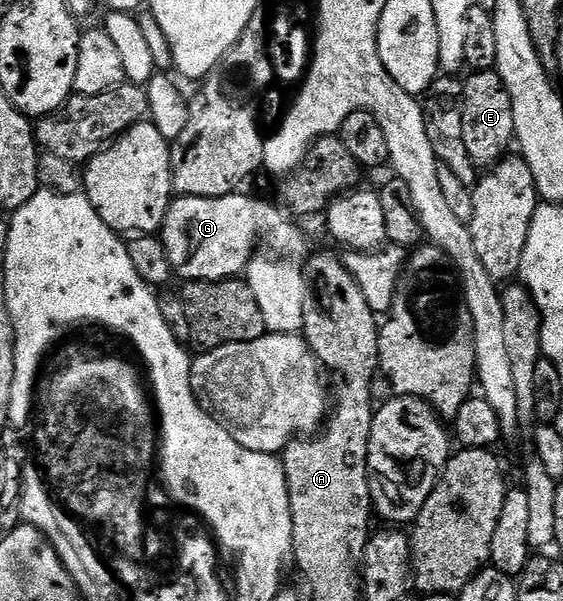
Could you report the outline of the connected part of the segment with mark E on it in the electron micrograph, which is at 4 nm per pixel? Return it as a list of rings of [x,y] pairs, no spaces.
[[[471,72],[463,80],[463,121],[461,127],[465,134],[465,147],[469,149],[469,158],[480,169],[487,170],[508,155],[515,138],[513,126],[513,102],[505,82],[501,82],[499,73]]]

